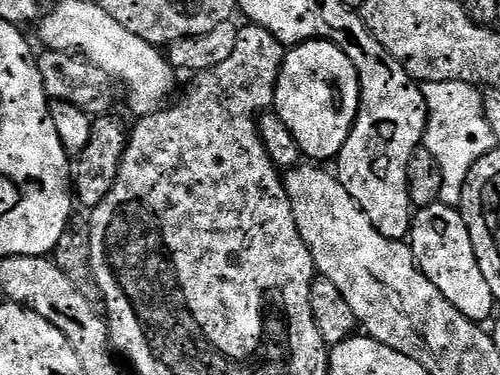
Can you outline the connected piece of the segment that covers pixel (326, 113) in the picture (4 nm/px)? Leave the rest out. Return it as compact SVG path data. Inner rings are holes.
M310 39L287 50L272 109L288 125L307 160L334 161L354 128L361 92L356 69L344 52L326 39Z

